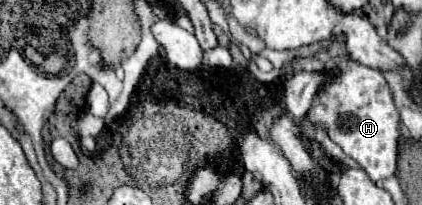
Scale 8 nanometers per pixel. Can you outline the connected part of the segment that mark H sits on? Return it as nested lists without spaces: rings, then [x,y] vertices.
[[[344,39],[330,41],[312,57],[296,57],[284,65],[284,77],[294,77],[300,71],[324,73],[326,85],[316,95],[316,103],[308,111],[308,121],[312,125],[324,127],[328,137],[342,147],[342,151],[352,157],[372,181],[392,177],[396,173],[398,161],[398,141],[400,141],[400,111],[394,103],[392,89],[380,71],[360,65],[348,57]]]

